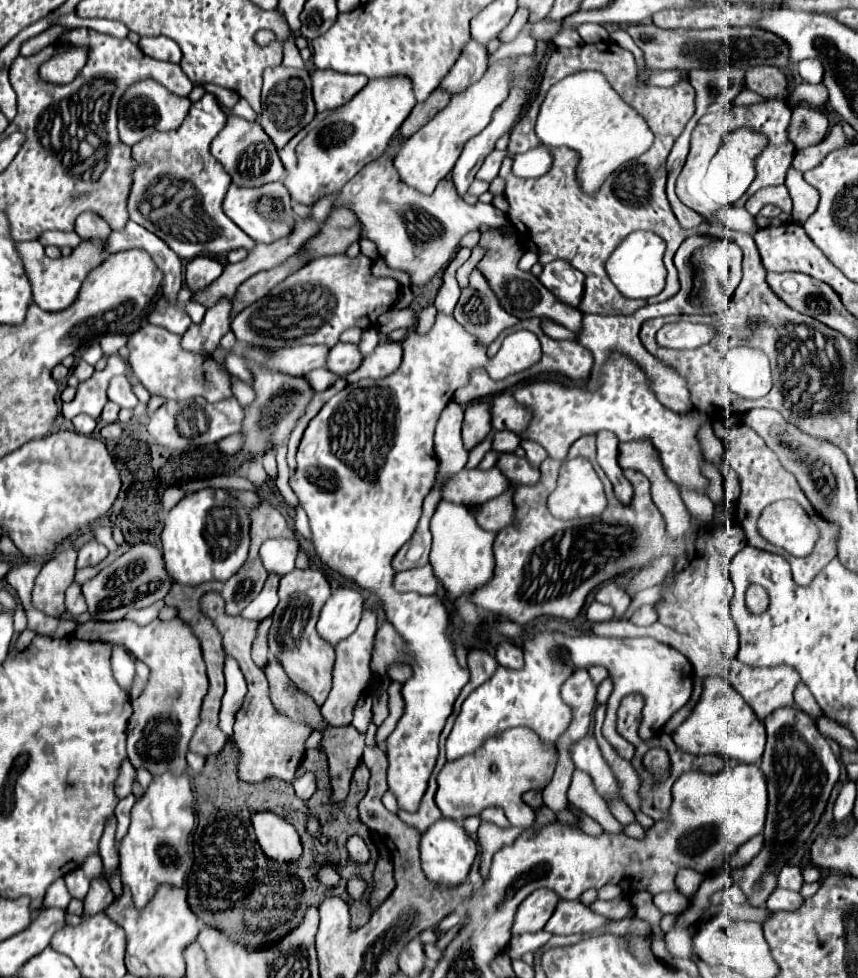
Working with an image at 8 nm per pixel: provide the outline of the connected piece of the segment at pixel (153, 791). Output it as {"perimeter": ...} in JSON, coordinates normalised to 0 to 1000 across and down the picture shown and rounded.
{"perimeter":[[[185,792],[178,794],[169,813],[153,827],[153,844],[139,866],[141,876],[141,901],[150,907],[155,915],[155,923],[160,929],[169,929],[169,925],[183,913],[183,907],[199,905],[213,907],[218,891],[225,880],[218,872],[220,854],[227,844],[227,815],[223,809],[220,792]]]}

